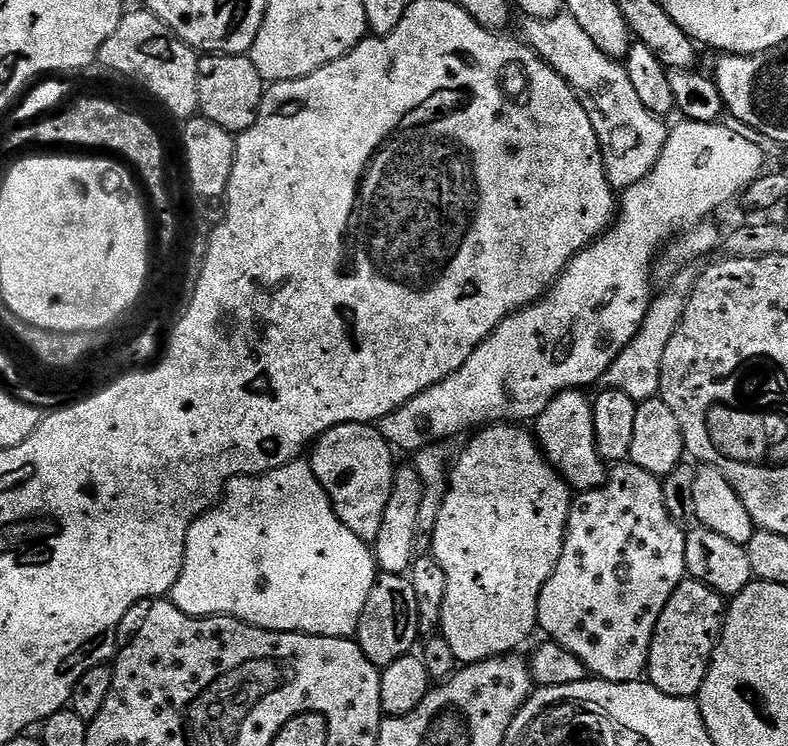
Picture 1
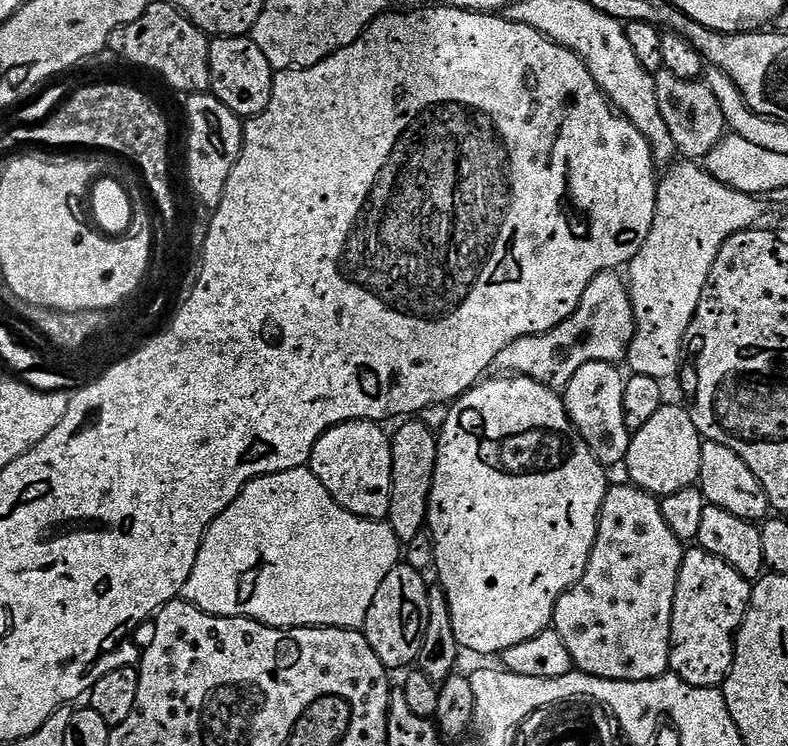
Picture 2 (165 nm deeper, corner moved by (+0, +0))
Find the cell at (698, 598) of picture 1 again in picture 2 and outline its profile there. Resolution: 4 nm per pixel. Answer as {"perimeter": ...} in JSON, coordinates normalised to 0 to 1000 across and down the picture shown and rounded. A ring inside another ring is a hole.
{"perimeter":[[[878,732],[865,748],[853,814],[852,905],[876,920],[914,922],[929,895],[931,859],[954,800],[956,779],[895,735]]]}

